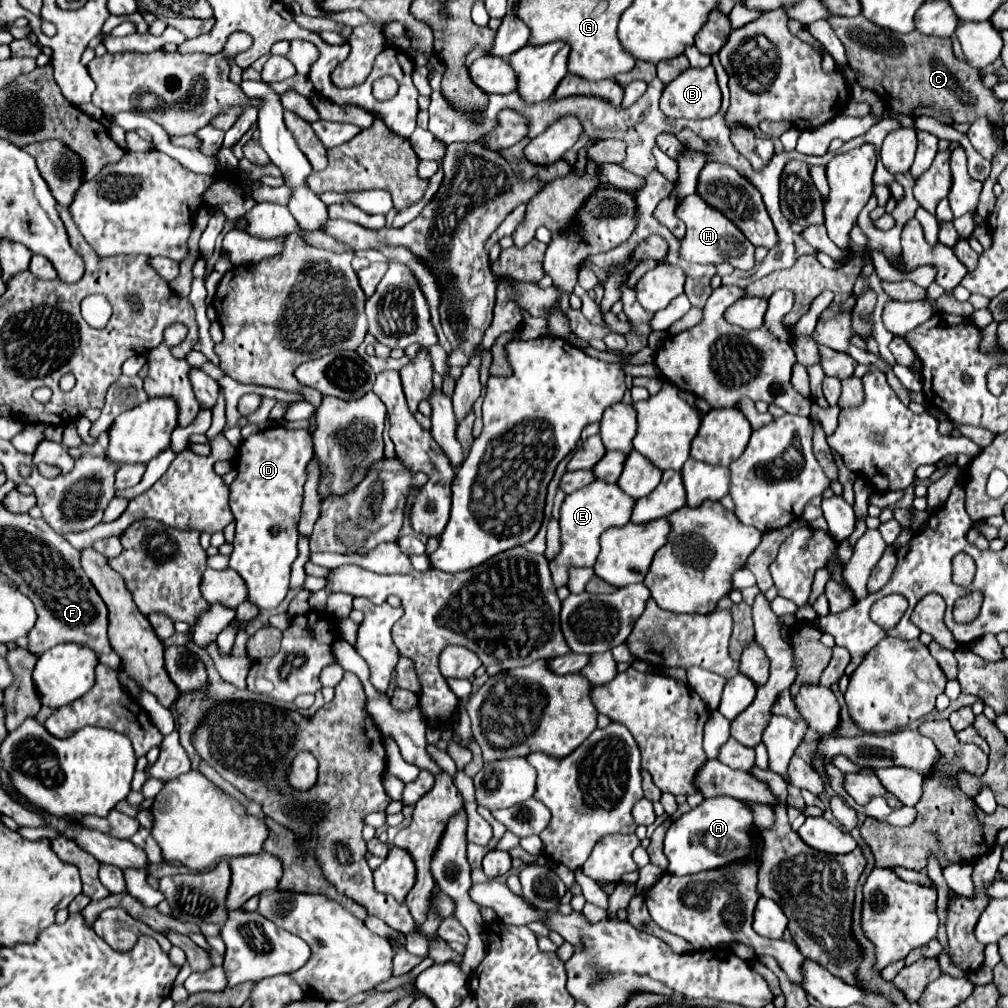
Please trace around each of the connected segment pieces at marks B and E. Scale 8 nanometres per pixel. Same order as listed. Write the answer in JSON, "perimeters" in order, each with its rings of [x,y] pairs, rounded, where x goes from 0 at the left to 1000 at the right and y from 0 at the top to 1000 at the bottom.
{"perimeters":[[[[708,66],[681,68],[675,76],[659,86],[655,108],[663,116],[679,118],[698,118],[714,110],[716,92],[710,80]]],[[[591,477],[583,483],[565,489],[556,505],[556,525],[558,525],[558,547],[546,557],[546,566],[552,582],[560,582],[563,578],[563,563],[589,563],[595,541],[595,531],[611,521],[621,521],[625,517],[629,505],[629,495],[621,491],[611,479]]]]}

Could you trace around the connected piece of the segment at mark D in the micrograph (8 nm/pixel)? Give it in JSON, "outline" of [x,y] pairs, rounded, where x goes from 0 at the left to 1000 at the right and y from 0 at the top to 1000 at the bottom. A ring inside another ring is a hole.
{"outline":[[[270,422],[254,432],[242,436],[232,451],[232,465],[236,467],[234,475],[228,479],[228,503],[234,515],[234,535],[232,547],[228,551],[228,563],[242,574],[246,582],[246,594],[258,604],[274,604],[284,588],[288,578],[288,561],[296,553],[296,517],[300,503],[300,483],[304,479],[304,463],[310,455],[310,434],[306,426],[282,426]],[[276,523],[272,531],[270,525]]]}

